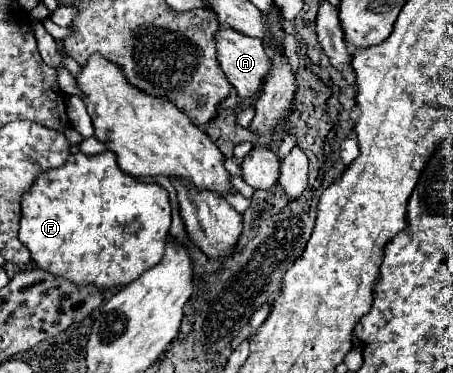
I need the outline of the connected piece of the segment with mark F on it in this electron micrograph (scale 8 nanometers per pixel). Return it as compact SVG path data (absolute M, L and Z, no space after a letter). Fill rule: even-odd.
M104 151L86 157L70 155L58 169L42 173L30 191L22 197L20 241L30 249L34 263L76 285L96 285L102 289L120 289L154 267L164 255L164 241L172 223L172 205L168 191L156 183L142 183L120 171L116 155Z

